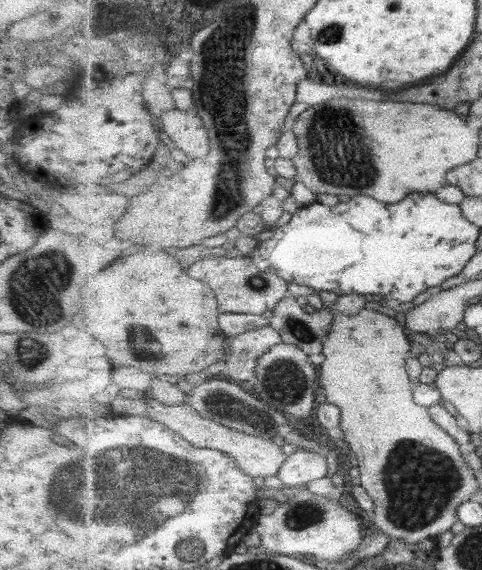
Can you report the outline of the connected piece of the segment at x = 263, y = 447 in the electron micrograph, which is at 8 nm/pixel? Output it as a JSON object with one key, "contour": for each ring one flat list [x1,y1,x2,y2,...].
{"contour":[[148,400,147,416,156,422,166,424,177,434,182,434,185,440,200,448,211,448,228,453,242,467,242,470,256,478,256,476,277,476,284,462,289,456,282,452,281,446,270,439,262,439,255,435,248,435,224,425,219,425,212,419,204,418,192,404,164,405,156,400]]}

